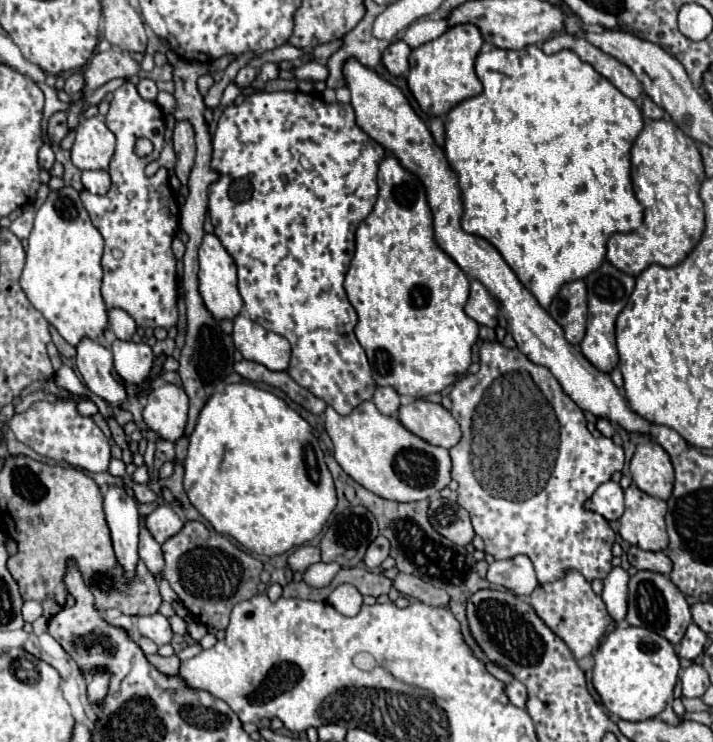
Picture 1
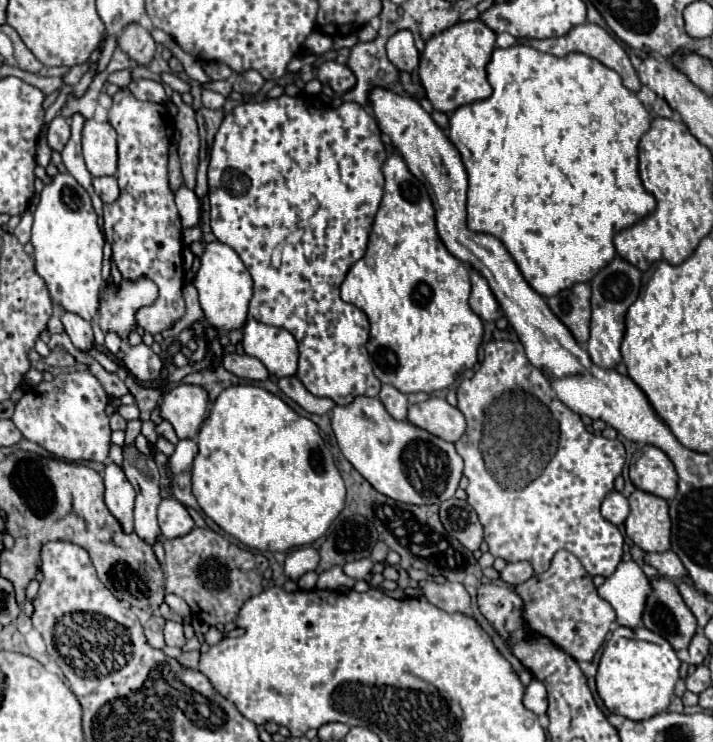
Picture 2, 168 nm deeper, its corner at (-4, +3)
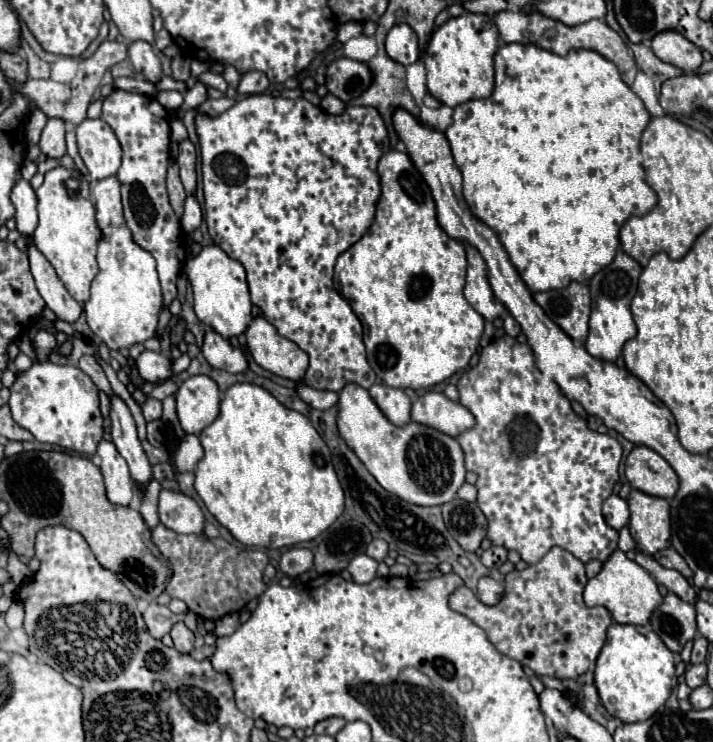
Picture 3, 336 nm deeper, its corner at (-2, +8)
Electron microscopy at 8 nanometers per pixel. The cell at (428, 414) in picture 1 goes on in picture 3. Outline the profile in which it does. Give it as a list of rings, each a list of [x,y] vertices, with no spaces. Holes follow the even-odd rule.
[[[428,391],[412,403],[412,421],[442,431],[450,437],[458,437],[474,425],[474,417],[466,407],[438,391]]]

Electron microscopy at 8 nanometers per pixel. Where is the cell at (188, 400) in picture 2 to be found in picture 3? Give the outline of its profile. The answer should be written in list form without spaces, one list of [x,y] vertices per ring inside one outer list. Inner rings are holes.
[[[208,375],[186,379],[176,391],[176,411],[184,433],[198,435],[218,417],[220,389]]]

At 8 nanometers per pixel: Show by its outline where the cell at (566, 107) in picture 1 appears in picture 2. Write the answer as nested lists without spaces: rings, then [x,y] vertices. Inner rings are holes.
[[[510,46],[506,50],[496,48],[490,62],[488,62],[488,82],[494,88],[494,94],[486,100],[472,102],[466,106],[460,106],[450,116],[450,128],[448,138],[458,148],[464,168],[468,172],[468,228],[474,232],[486,232],[502,240],[502,244],[508,248],[510,256],[518,264],[520,272],[524,274],[526,282],[544,298],[550,298],[558,294],[560,290],[572,288],[578,282],[590,282],[610,260],[616,256],[614,248],[614,234],[620,230],[636,224],[644,216],[652,214],[656,208],[656,200],[650,192],[644,190],[642,180],[638,176],[638,144],[644,132],[650,128],[650,114],[642,106],[642,102],[636,98],[634,92],[624,88],[622,78],[612,70],[606,68],[596,58],[590,58],[586,54],[572,52],[564,58],[540,52],[532,46]]]

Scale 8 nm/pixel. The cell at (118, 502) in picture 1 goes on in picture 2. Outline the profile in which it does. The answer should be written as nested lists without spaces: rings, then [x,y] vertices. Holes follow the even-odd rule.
[[[114,462],[106,464],[104,486],[106,486],[104,500],[106,500],[108,510],[122,524],[124,532],[132,532],[134,530],[134,518],[132,518],[134,488],[126,480],[126,476],[124,476],[124,472],[122,472],[122,468],[118,464],[114,464]]]

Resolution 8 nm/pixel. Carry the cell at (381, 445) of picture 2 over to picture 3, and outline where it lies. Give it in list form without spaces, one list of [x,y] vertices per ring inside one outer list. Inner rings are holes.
[[[348,383],[340,391],[336,423],[340,437],[374,475],[374,479],[388,493],[398,495],[408,503],[428,507],[442,505],[452,501],[458,487],[464,483],[464,453],[454,437],[414,421],[402,427],[390,423],[370,393],[356,383]]]

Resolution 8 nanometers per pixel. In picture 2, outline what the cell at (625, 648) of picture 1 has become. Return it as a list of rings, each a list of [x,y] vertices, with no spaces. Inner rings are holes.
[[[644,626],[616,628],[604,644],[604,652],[598,664],[596,689],[604,706],[628,720],[648,720],[664,712],[674,694],[674,684],[680,675],[680,660],[662,636],[650,632]]]

